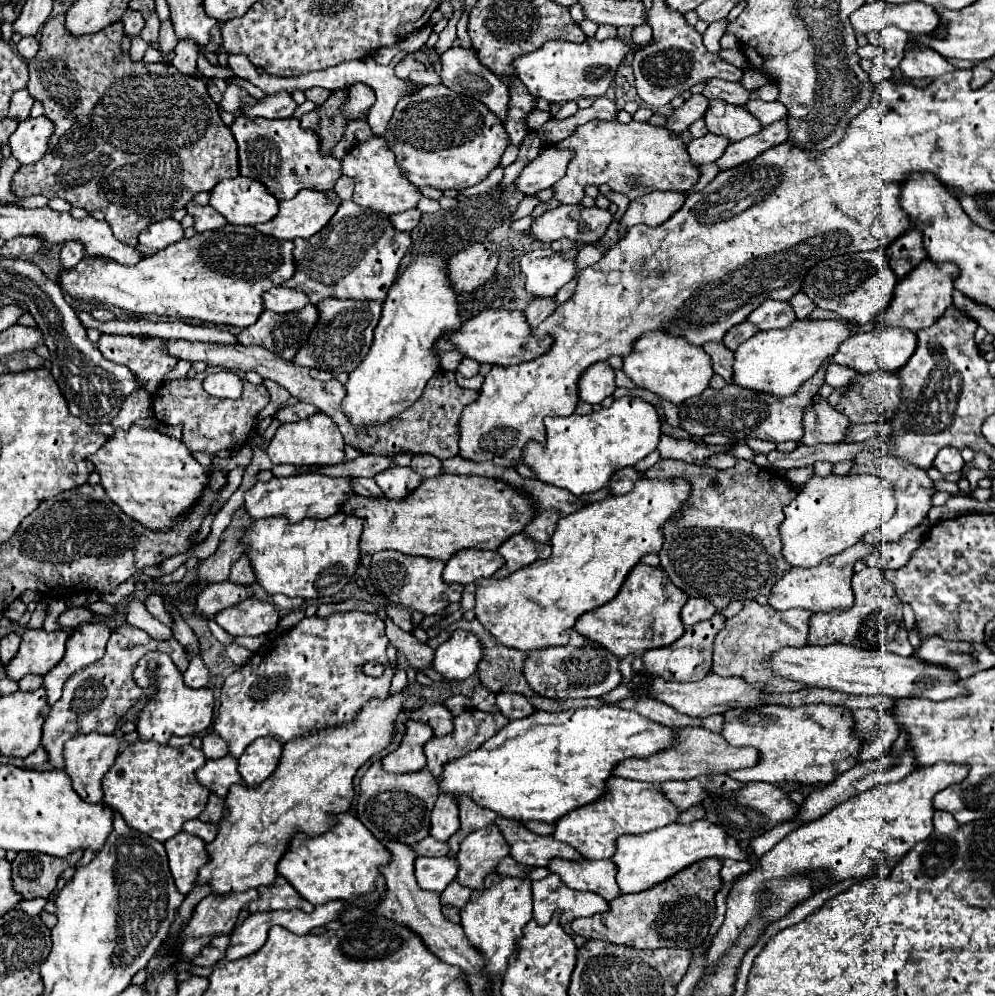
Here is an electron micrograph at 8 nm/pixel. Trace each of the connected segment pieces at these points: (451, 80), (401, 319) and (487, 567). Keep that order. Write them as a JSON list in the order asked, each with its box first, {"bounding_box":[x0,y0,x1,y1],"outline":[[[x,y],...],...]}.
[{"bounding_box":[440,46,510,122],"outline":[[[454,46],[440,56],[440,62],[442,62],[440,76],[442,76],[444,86],[448,86],[450,90],[454,90],[458,94],[470,96],[470,98],[486,104],[490,108],[490,112],[494,112],[498,116],[498,120],[506,122],[506,110],[508,110],[508,102],[510,102],[508,86],[502,84],[486,66],[480,64],[474,50],[464,50],[462,46]]]},{"bounding_box":[342,256,460,432],"outline":[[[420,256],[404,270],[398,282],[388,290],[382,308],[382,318],[374,330],[374,344],[368,356],[362,360],[362,364],[348,374],[348,382],[344,384],[346,398],[342,400],[342,412],[348,416],[352,428],[356,432],[362,432],[374,424],[380,426],[388,424],[400,412],[410,408],[422,396],[426,382],[438,370],[438,360],[434,358],[434,350],[432,350],[434,340],[448,330],[456,330],[458,326],[460,326],[460,316],[458,316],[456,292],[446,282],[444,260],[438,256]]]},{"bounding_box":[442,548,504,584],"outline":[[[466,548],[462,552],[456,552],[442,572],[444,582],[458,582],[458,584],[470,584],[478,578],[494,576],[494,572],[504,564],[502,556],[498,552],[488,550],[474,550]]]}]

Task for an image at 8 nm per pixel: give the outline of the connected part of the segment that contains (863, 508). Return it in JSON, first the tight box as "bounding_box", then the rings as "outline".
{"bounding_box":[780,474,894,568],"outline":[[[872,474],[862,476],[812,476],[804,490],[784,506],[784,522],[780,526],[782,556],[802,568],[818,566],[824,558],[844,552],[862,540],[862,536],[882,526],[894,514],[894,496],[890,484]]]}

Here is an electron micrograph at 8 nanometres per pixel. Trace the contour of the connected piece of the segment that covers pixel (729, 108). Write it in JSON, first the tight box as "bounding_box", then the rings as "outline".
{"bounding_box":[704,100,762,142],"outline":[[[724,100],[710,102],[704,122],[708,132],[726,136],[732,142],[738,142],[746,136],[754,136],[762,130],[760,122],[744,106],[734,106]]]}

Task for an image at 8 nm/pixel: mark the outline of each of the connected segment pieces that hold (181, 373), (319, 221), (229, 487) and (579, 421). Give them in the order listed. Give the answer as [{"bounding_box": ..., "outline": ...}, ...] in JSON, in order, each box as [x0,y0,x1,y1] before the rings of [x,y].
[{"bounding_box":[164,360,192,382],"outline":[[[180,360],[176,366],[165,376],[164,382],[169,382],[174,379],[182,378],[187,375],[192,366],[191,362]]]},{"bounding_box":[254,190,338,240],"outline":[[[302,190],[292,200],[280,202],[280,212],[278,216],[274,216],[274,220],[256,224],[254,228],[280,240],[310,238],[328,224],[336,208],[338,204],[328,202],[322,192]]]},{"bounding_box":[216,466,244,506],"outline":[[[236,466],[236,468],[228,474],[228,484],[226,484],[226,488],[222,490],[222,494],[220,494],[218,500],[216,500],[218,506],[226,504],[226,500],[238,490],[238,486],[240,486],[240,482],[242,482],[242,474],[244,474],[244,466]]]},{"bounding_box":[522,398,660,496],"outline":[[[620,398],[614,400],[610,408],[602,408],[598,412],[586,414],[586,416],[566,416],[566,418],[544,418],[546,426],[546,442],[540,444],[536,440],[530,440],[522,452],[522,462],[536,474],[538,480],[560,486],[570,490],[576,496],[596,492],[600,488],[606,488],[610,484],[610,478],[626,468],[626,466],[636,466],[640,460],[644,460],[652,450],[658,446],[660,438],[660,420],[654,410],[654,406],[642,398]]]}]

